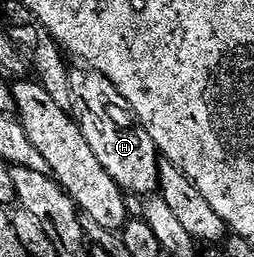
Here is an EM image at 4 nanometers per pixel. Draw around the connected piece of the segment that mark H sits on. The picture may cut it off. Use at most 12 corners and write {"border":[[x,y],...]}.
{"border":[[70,70],[68,111],[127,195],[158,189],[160,155],[116,84]]}

